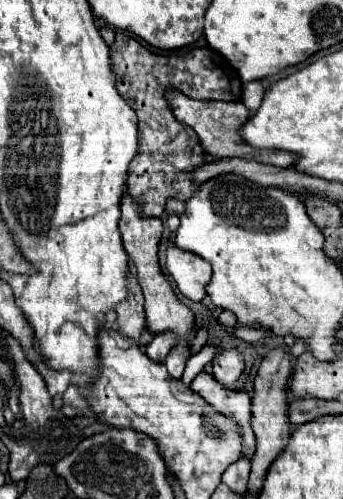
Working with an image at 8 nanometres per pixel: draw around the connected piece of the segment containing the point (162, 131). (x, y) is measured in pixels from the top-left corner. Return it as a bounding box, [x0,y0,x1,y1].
[109,32,243,216]

